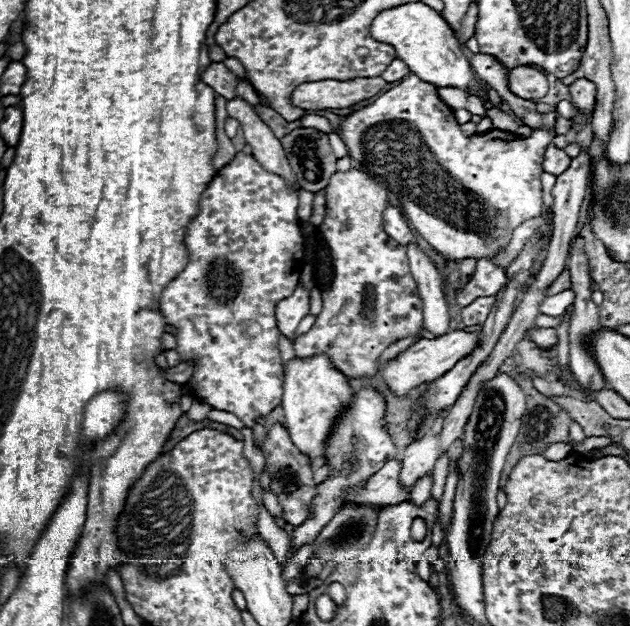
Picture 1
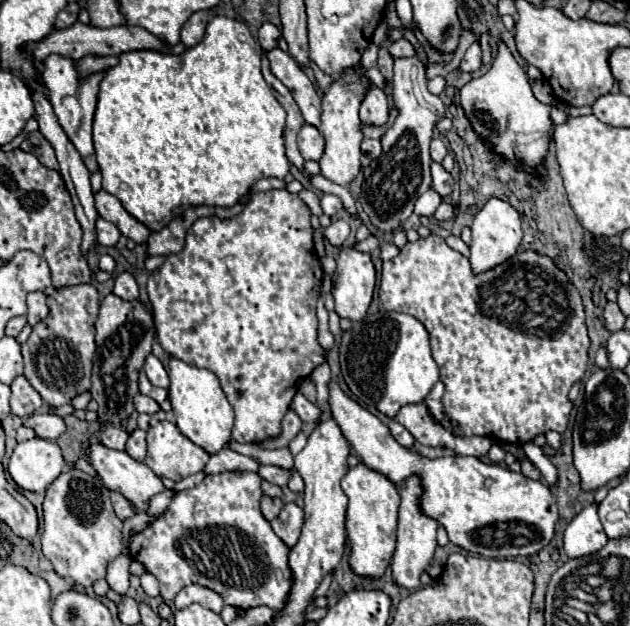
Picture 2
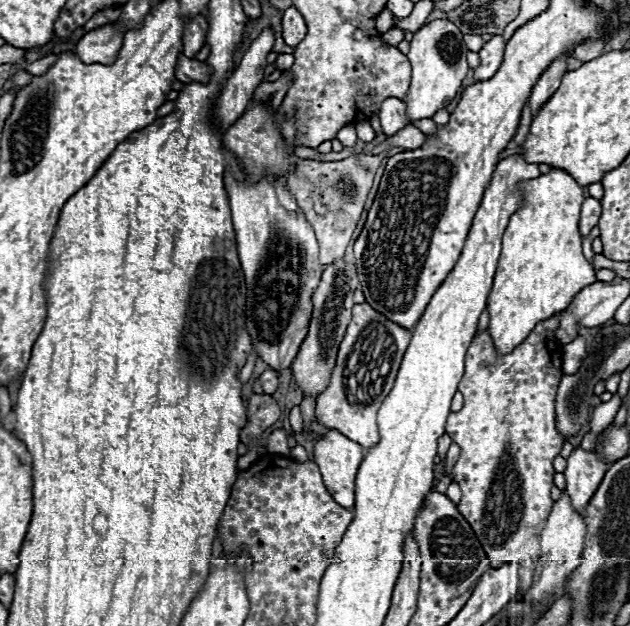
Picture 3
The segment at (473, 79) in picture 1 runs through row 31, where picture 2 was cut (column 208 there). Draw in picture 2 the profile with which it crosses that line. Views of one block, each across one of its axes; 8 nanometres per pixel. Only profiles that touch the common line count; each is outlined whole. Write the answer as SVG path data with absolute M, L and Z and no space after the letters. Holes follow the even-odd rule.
M170 356L166 368L168 368L168 378L170 378L168 398L170 398L172 412L176 416L176 424L180 432L186 438L190 438L194 444L202 446L208 454L222 450L230 440L230 430L234 426L234 410L224 390L220 388L218 376L210 370L190 366L174 356Z

